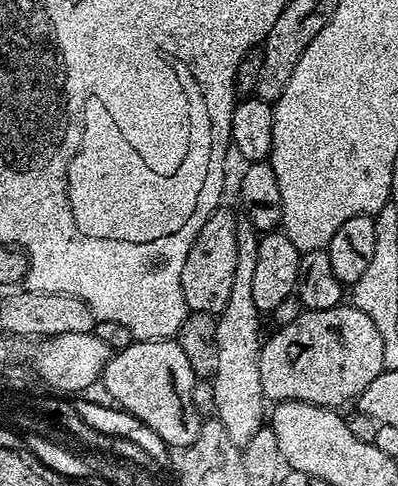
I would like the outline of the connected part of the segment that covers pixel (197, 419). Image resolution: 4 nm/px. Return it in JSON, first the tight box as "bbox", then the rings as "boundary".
{"bbox":[101,341,204,448],"boundary":[[[177,341],[129,343],[122,351],[111,353],[110,363],[102,373],[101,385],[115,398],[121,409],[138,417],[156,432],[170,448],[185,448],[194,443],[204,421],[192,404],[192,388],[196,375],[188,356]]]}

